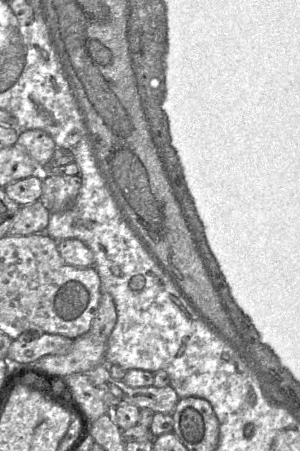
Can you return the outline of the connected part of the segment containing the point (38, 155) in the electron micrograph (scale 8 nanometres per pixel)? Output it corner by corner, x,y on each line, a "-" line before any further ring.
40,129
19,130
18,143
38,168
49,166
56,148
53,139

